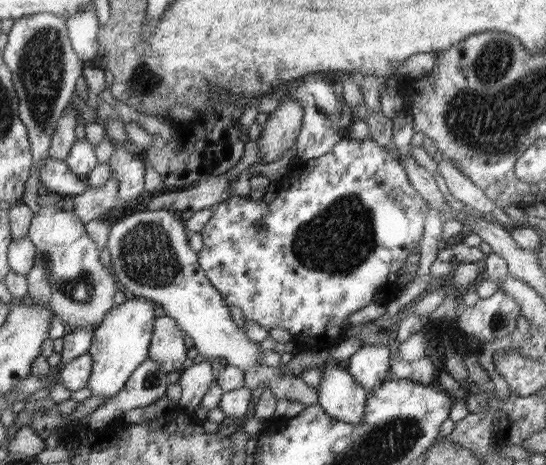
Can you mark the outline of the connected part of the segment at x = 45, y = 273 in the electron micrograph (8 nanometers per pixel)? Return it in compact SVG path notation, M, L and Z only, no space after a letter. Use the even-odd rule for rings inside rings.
M48 205L33 216L27 238L35 244L36 251L33 267L28 274L25 274L28 295L33 302L46 305L53 316L57 316L71 330L77 330L81 326L98 327L106 313L114 307L115 294L121 288L111 268L100 262L100 250L94 244L94 240L86 234L84 224L76 218L76 214L58 210L56 205Z

